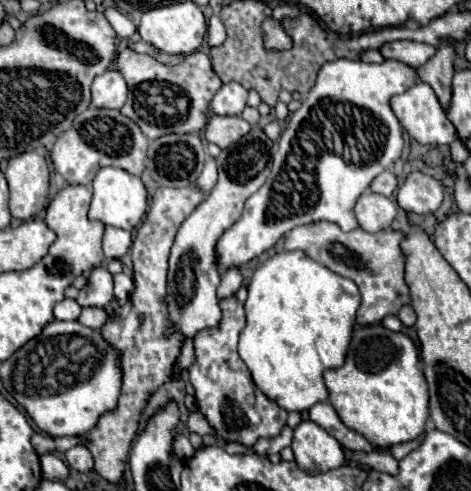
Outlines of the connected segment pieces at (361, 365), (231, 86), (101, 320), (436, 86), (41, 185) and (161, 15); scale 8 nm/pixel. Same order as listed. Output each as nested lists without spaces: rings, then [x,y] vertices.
[[[381,324],[361,326],[353,332],[343,366],[323,374],[329,402],[347,428],[365,436],[373,446],[393,446],[419,438],[429,418],[427,382],[419,366],[419,354],[409,336],[391,332]]]
[[[229,82],[223,84],[221,90],[213,96],[211,110],[213,114],[219,116],[239,116],[245,104],[247,104],[247,90],[237,82]]]
[[[83,308],[81,314],[79,314],[79,318],[77,318],[77,322],[79,322],[79,324],[85,324],[87,328],[99,330],[99,328],[105,324],[107,316],[109,316],[109,314],[107,314],[103,308]]]
[[[443,40],[439,44],[435,56],[421,68],[415,68],[417,78],[421,82],[427,82],[435,90],[443,108],[447,108],[447,104],[451,100],[451,78],[455,74],[453,60],[455,60],[455,48],[453,48],[451,40]]]
[[[23,152],[9,160],[5,178],[9,182],[9,208],[13,218],[29,220],[47,206],[49,168],[37,152]]]
[[[179,2],[179,4],[149,10],[141,16],[141,22],[139,22],[141,38],[165,54],[187,56],[187,54],[199,50],[199,46],[205,38],[205,32],[207,32],[205,16],[203,16],[201,8],[193,2]]]

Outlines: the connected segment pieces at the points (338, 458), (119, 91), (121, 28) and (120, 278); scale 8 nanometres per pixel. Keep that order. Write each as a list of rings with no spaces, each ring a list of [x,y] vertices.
[[[311,420],[301,422],[295,428],[291,450],[295,464],[309,474],[321,474],[339,468],[345,462],[339,442]]]
[[[107,70],[105,74],[97,76],[91,86],[93,106],[95,108],[121,108],[127,100],[127,84],[117,70]]]
[[[107,8],[105,18],[109,20],[109,24],[113,26],[113,30],[117,32],[119,38],[131,38],[137,32],[137,26],[125,14],[121,14],[117,8]]]
[[[123,272],[117,274],[115,276],[115,298],[117,300],[127,300],[131,292],[133,292],[133,280]]]

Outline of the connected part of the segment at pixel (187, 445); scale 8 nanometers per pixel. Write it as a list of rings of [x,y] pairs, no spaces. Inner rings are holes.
[[[177,434],[175,436],[175,442],[173,442],[173,454],[181,460],[185,458],[191,458],[195,454],[195,448],[191,446],[191,442],[185,438],[185,434]]]

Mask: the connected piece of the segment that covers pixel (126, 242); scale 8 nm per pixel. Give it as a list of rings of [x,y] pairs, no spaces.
[[[105,226],[103,252],[109,260],[121,258],[129,248],[131,248],[131,232],[121,230],[121,228],[113,228],[113,226]]]

